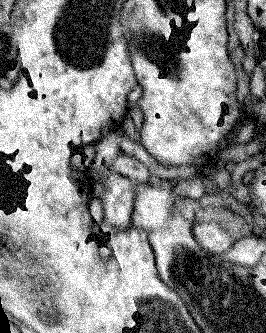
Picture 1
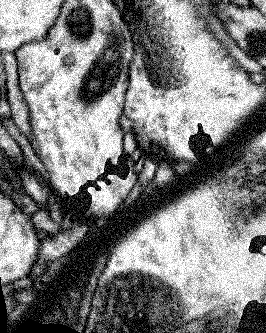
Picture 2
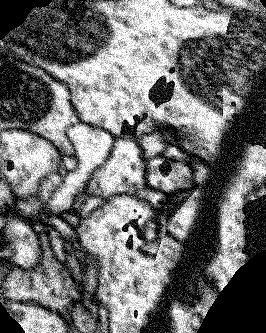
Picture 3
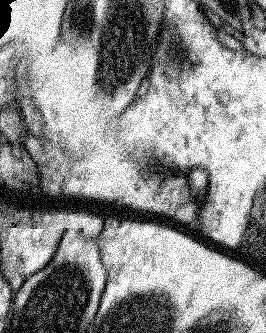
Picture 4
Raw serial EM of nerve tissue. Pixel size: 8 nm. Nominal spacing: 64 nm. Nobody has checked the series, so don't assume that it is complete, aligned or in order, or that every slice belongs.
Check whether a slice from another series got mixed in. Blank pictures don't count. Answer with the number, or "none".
none

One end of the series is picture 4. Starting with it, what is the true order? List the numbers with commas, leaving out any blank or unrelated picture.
4, 3, 2, 1

